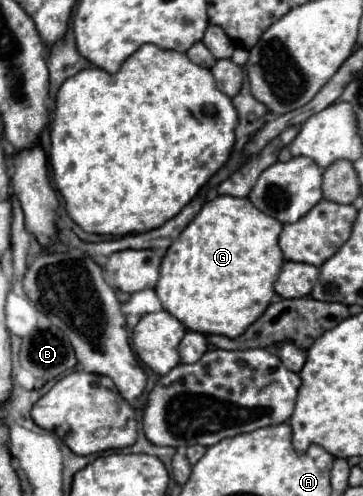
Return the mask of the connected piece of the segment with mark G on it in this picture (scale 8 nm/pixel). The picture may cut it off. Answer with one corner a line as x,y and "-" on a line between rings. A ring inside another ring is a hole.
218,195
216,199
204,203
198,215
168,247
162,259
160,279
156,283
156,295
162,307
174,315
188,331
224,335
230,339
242,335
258,317
262,317
274,297
274,281
278,279
284,263
282,251
278,247
280,231
282,223
258,211
248,199

